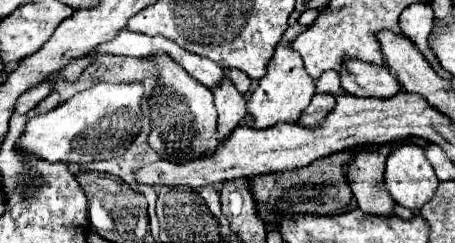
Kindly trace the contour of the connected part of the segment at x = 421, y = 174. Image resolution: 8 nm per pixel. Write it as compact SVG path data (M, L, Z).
M401 143L387 157L385 187L395 203L407 209L421 209L435 193L439 179L425 151L415 143Z

